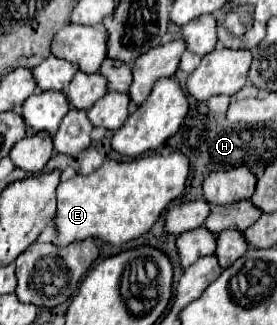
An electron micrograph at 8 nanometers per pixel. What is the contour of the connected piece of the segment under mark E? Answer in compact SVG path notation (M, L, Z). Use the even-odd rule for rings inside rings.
M181 152L167 156L141 156L131 162L105 160L105 164L89 176L73 176L57 186L57 238L53 244L69 246L85 238L101 238L113 246L143 236L161 216L171 200L183 190L189 176L189 160Z

